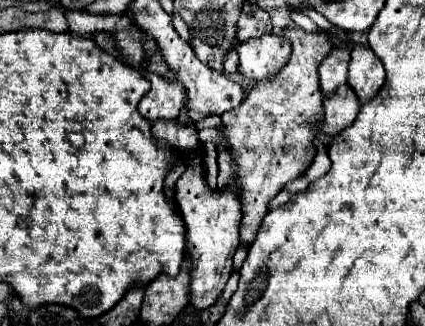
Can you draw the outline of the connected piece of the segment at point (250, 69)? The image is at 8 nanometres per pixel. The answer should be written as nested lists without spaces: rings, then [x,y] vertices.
[[[261,35],[237,45],[239,71],[251,81],[263,81],[277,73],[291,55],[291,43],[281,35]]]

